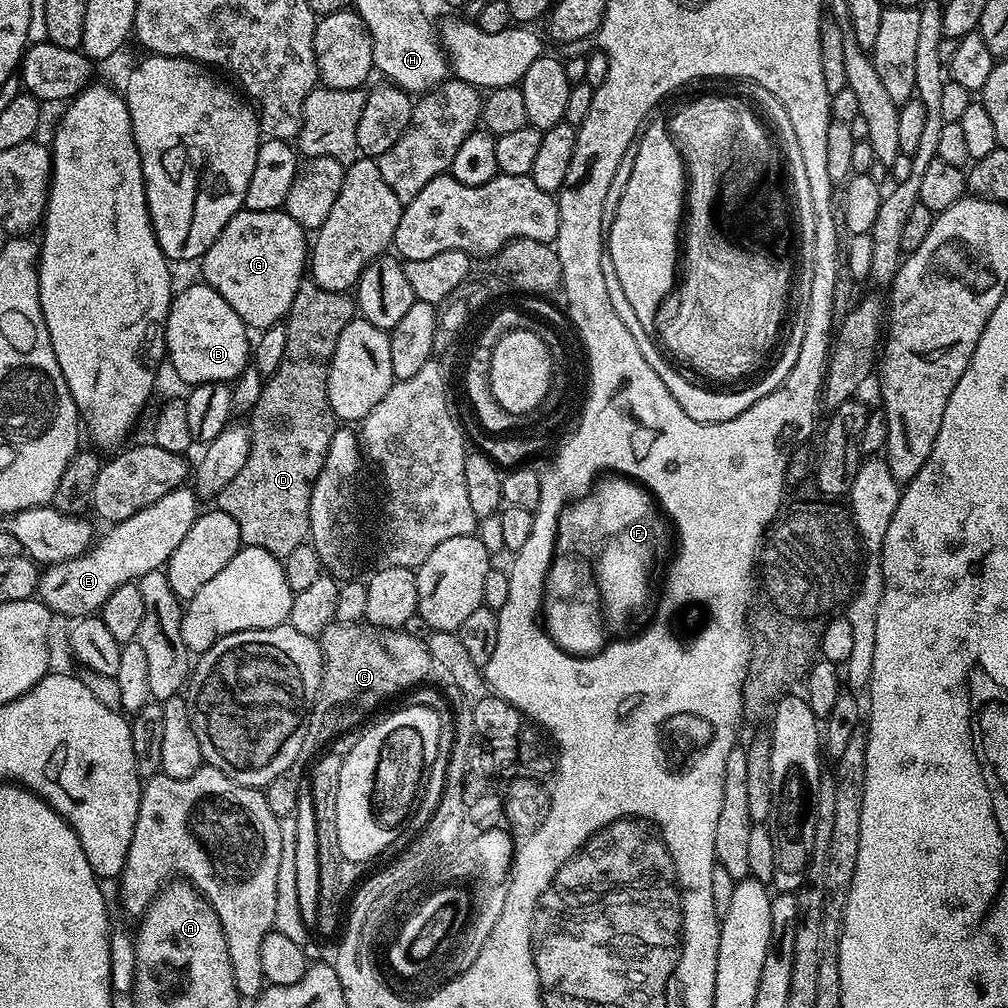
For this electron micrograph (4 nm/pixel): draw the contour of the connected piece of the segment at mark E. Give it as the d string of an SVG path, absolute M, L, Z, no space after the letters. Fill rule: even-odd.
M181 486L170 490L170 494L166 494L166 498L158 498L158 502L146 506L146 510L138 510L138 514L130 514L130 518L115 521L109 527L112 529L101 540L99 537L92 547L83 552L81 556L75 556L66 562L49 564L43 569L38 589L39 599L43 600L45 606L57 617L79 618L99 613L106 598L110 598L110 594L114 594L114 590L118 590L118 586L139 581L142 574L150 574L150 570L161 570L167 565L170 554L174 554L174 550L178 550L182 538L186 538L190 526L194 526L198 515L196 503L198 503L198 497L195 491L191 487Z

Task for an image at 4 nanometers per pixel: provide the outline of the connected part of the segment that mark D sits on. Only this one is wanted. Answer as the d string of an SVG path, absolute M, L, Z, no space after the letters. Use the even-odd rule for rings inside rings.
M311 282L301 283L286 317L286 350L282 353L282 362L278 362L278 370L265 379L262 394L250 413L250 458L246 458L246 466L238 470L226 490L214 497L215 507L238 522L241 545L261 548L274 557L283 558L309 539L312 488L324 468L330 442L338 427L336 415L330 406L328 371L338 338L357 312L355 299L348 292L331 292Z

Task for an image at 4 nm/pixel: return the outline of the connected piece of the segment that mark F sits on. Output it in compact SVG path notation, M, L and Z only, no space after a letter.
M604 474L597 479L591 490L580 497L579 500L572 501L565 507L561 517L556 521L556 550L552 558L552 564L548 567L548 576L544 579L544 599L542 601L542 624L546 629L552 641L566 653L578 657L595 656L597 652L601 652L609 643L608 628L604 625L604 612L600 609L600 591L604 588L604 568L624 568L624 608L620 608L616 612L616 616L620 620L628 620L644 603L648 600L648 587L652 584L652 579L656 576L656 571L660 568L660 559L664 556L664 543L668 540L668 532L664 529L666 525L665 517L662 515L661 509L658 507L653 495L644 487L643 484L637 484L635 480L619 474Z

